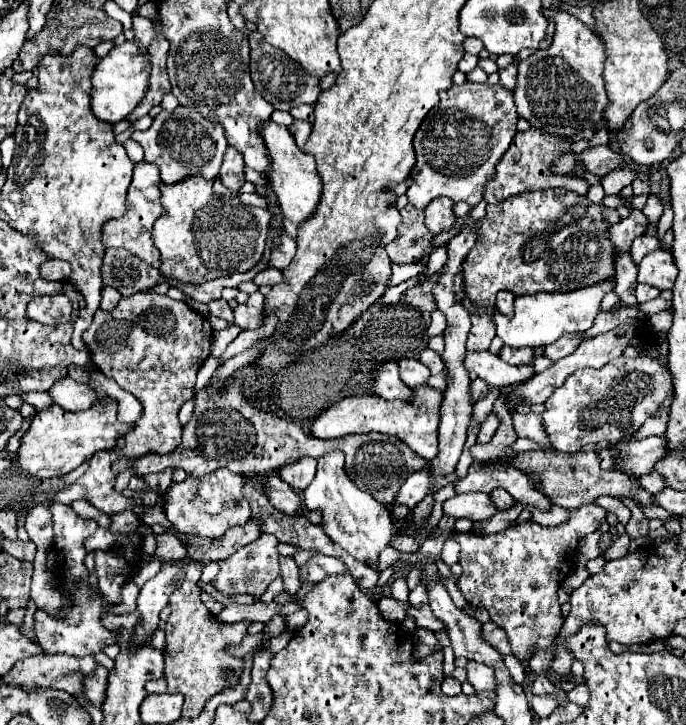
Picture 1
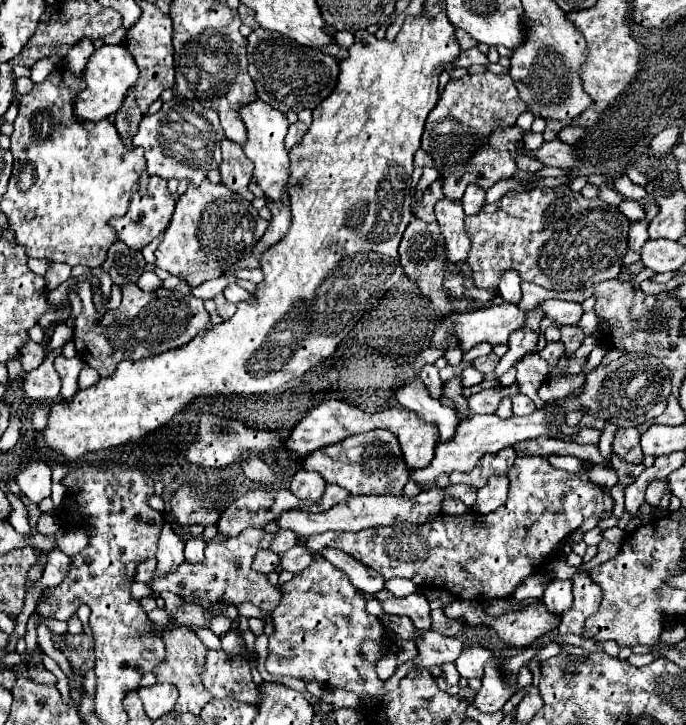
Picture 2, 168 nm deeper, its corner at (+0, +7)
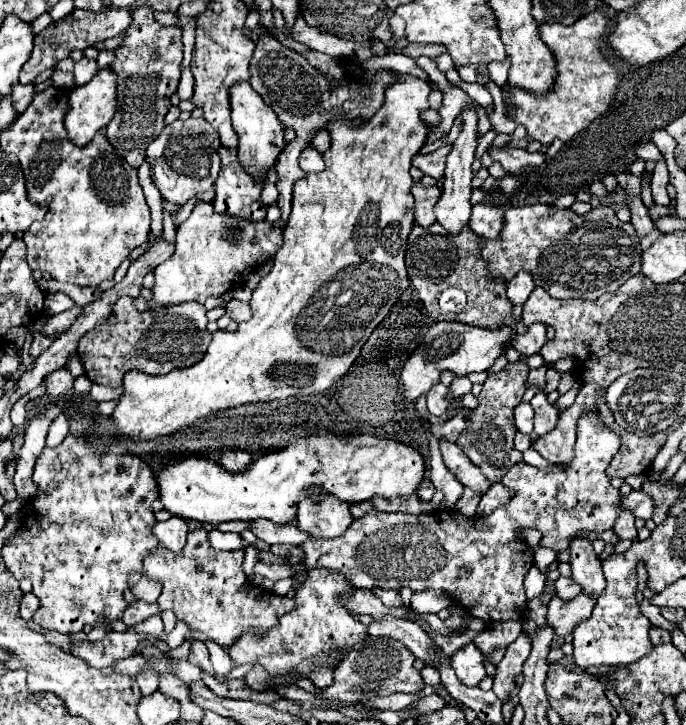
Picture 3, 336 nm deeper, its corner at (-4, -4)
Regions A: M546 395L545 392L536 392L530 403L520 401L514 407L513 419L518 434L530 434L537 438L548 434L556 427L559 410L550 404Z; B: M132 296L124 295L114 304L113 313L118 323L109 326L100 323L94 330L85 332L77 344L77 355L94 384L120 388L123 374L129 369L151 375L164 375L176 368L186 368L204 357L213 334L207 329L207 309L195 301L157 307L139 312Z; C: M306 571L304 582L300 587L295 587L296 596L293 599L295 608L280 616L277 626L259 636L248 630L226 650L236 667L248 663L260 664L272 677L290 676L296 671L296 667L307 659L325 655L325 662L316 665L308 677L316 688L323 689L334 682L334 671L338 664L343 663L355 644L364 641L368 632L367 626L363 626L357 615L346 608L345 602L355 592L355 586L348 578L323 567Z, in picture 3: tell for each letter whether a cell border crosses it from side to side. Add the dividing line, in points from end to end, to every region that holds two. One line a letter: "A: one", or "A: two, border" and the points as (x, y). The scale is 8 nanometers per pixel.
A: two, border (529, 403), (534, 413), (532, 434)
B: one
C: one

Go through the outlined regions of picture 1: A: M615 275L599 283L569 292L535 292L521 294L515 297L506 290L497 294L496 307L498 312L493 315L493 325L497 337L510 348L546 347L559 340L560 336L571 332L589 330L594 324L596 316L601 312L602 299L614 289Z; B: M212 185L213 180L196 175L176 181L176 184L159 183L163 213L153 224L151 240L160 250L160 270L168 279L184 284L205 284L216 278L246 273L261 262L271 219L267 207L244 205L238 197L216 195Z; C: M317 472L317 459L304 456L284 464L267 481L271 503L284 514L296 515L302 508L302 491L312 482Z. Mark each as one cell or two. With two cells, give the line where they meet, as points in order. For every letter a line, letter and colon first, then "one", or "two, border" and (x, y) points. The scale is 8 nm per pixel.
A: two, border (515, 297), (513, 303), (514, 310), (510, 317), (501, 312), (497, 313)
B: one
C: two, border (275, 474), (288, 484), (301, 493)

